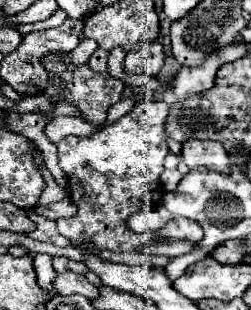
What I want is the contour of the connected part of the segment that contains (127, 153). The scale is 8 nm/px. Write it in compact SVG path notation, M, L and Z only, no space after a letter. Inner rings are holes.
M141 101L127 115L91 137L69 135L57 143L59 165L69 177L71 197L79 207L75 217L59 219L57 229L73 245L83 247L91 241L95 249L137 251L147 241L149 235L131 233L125 227L125 219L151 205L151 201L161 201L159 175L165 169L163 161L169 153L163 127L167 113L169 105L163 101Z

